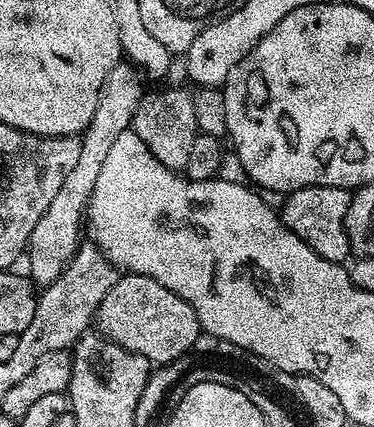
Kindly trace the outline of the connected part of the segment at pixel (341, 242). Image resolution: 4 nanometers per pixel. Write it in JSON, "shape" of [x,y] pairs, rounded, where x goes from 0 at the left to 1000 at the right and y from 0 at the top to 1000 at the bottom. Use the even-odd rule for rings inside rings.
{"shape":[[[810,438],[762,454],[759,478],[743,489],[743,501],[765,536],[807,555],[807,564],[818,564],[818,574],[829,574],[850,602],[872,602],[872,611],[920,621],[933,614],[930,597],[944,595],[920,525],[925,489],[936,489],[939,468],[941,447],[925,438]]]}

